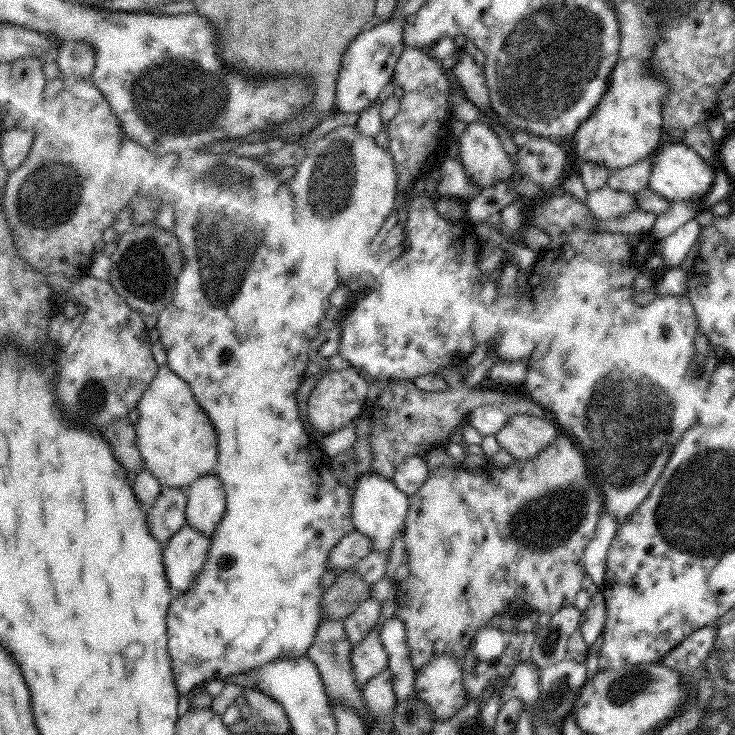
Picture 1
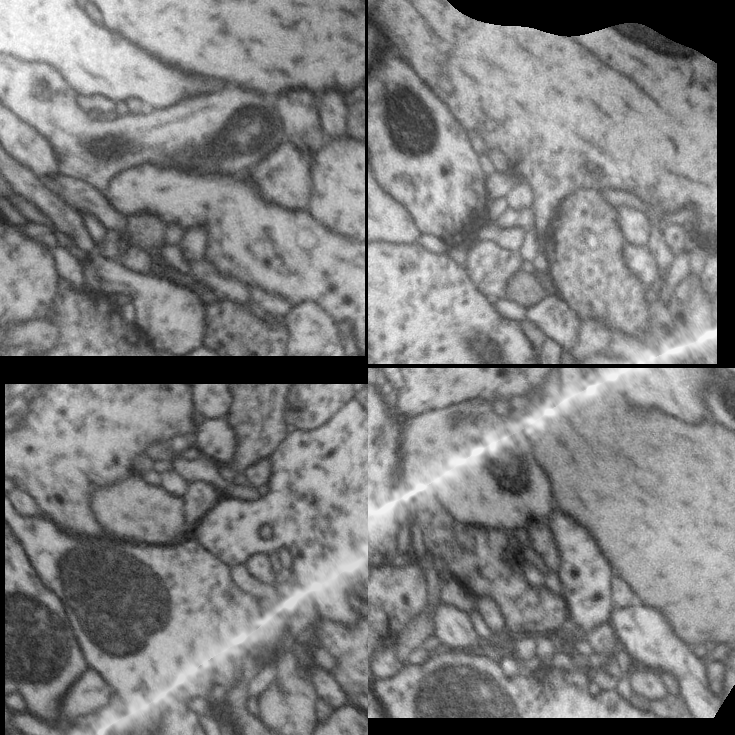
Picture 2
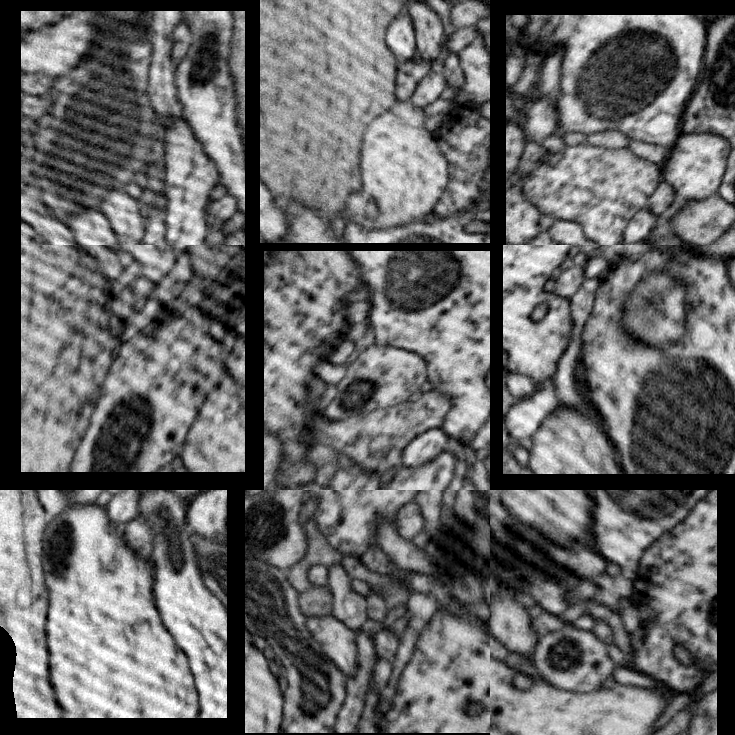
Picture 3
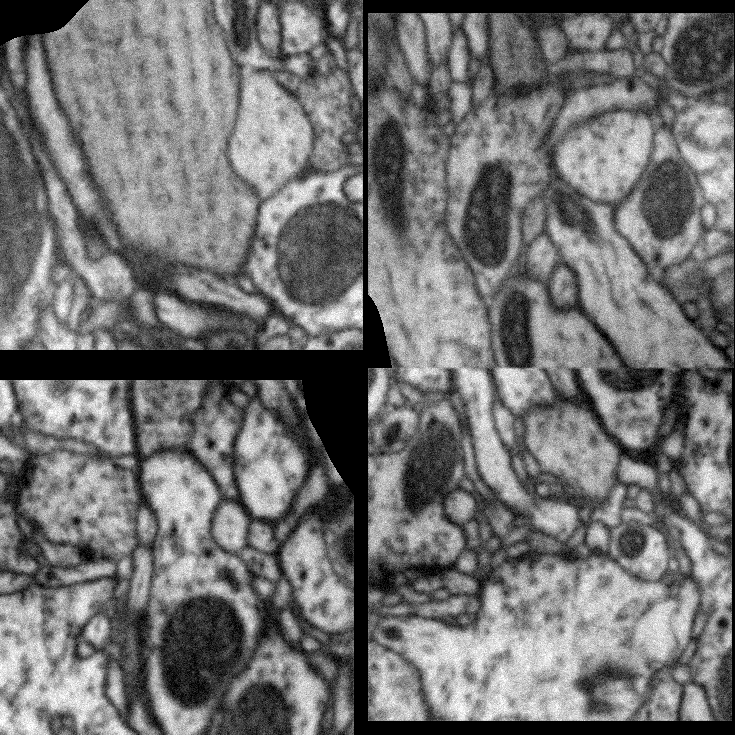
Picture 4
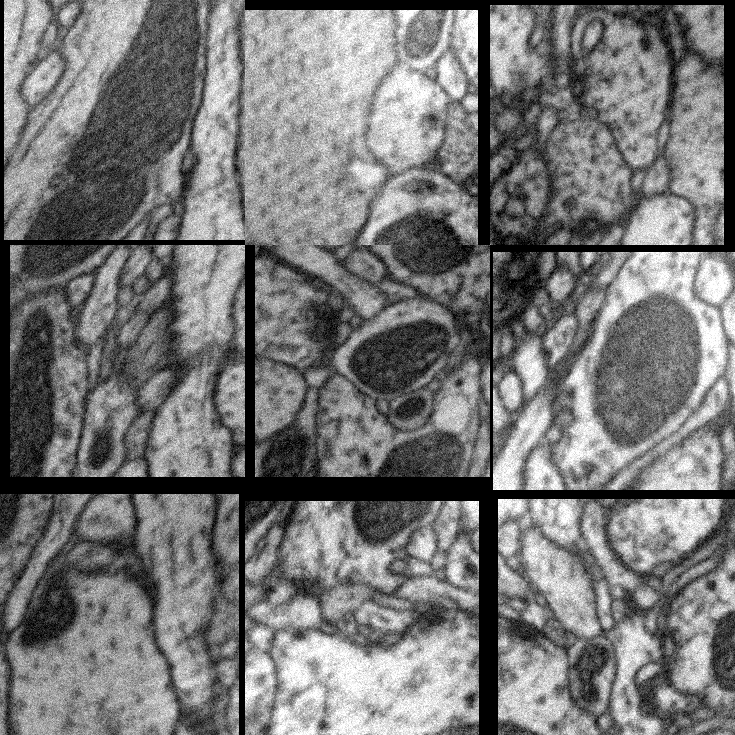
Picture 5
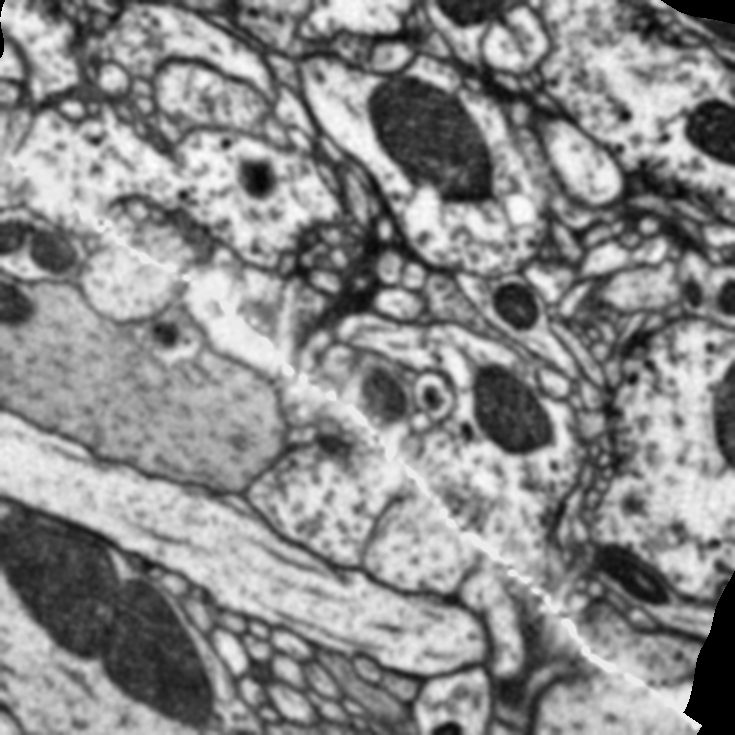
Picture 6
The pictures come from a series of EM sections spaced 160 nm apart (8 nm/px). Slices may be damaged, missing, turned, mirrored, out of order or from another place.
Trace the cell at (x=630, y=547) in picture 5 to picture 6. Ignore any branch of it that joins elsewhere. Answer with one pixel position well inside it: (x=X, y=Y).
(x=588, y=170)

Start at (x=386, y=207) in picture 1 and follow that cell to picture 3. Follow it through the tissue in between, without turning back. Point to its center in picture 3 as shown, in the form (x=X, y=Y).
(x=405, y=168)

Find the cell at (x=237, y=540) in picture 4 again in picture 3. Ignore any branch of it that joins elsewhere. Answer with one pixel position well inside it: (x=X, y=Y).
(x=702, y=222)

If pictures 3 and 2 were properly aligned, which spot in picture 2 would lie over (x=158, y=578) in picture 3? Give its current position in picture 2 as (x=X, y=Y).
(x=249, y=65)

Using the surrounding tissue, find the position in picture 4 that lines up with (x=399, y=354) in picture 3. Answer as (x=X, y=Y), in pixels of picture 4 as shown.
(x=341, y=343)

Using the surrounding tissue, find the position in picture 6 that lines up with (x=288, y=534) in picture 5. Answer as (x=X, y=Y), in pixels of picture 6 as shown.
(x=508, y=521)

